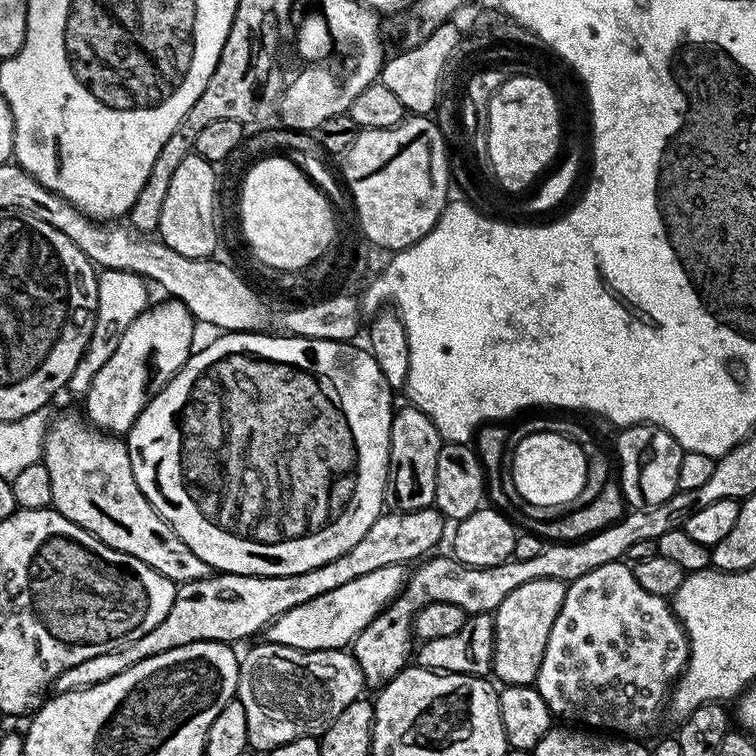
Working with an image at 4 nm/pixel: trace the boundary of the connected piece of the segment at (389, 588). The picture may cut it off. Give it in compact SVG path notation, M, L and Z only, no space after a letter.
M395 564L382 566L382 570L370 570L370 574L362 574L362 578L354 578L354 582L346 582L346 586L338 586L338 590L330 590L330 594L318 594L318 598L310 598L310 602L302 602L302 606L294 606L294 610L286 610L286 614L282 614L268 625L267 643L290 646L307 652L331 648L347 649L356 639L357 634L366 630L366 626L374 622L379 612L400 595L405 583L405 565Z

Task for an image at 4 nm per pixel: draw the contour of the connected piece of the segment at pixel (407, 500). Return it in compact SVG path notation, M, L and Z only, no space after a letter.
M411 406L395 409L390 426L388 477L384 483L384 508L390 512L413 512L433 507L434 473L438 467L441 438L434 422L422 410Z

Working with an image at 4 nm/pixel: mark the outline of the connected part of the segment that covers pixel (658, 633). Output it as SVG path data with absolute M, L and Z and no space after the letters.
M615 560L606 566L598 566L598 570L590 570L590 574L582 574L582 578L571 581L566 588L566 598L562 598L562 610L558 610L558 618L554 618L554 630L550 630L550 642L546 642L546 654L542 654L542 666L536 675L535 688L546 698L546 706L553 717L571 722L576 726L587 726L592 730L603 730L608 734L636 734L632 732L648 732L660 719L666 716L666 705L670 693L680 675L688 665L688 635L672 610L672 605L665 597L655 596L642 590L634 578L631 567L627 563Z

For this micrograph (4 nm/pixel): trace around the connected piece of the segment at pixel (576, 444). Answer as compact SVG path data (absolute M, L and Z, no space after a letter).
M532 432L515 441L510 465L510 484L519 499L534 506L562 506L570 503L586 486L588 456L582 454L579 439L560 432Z

